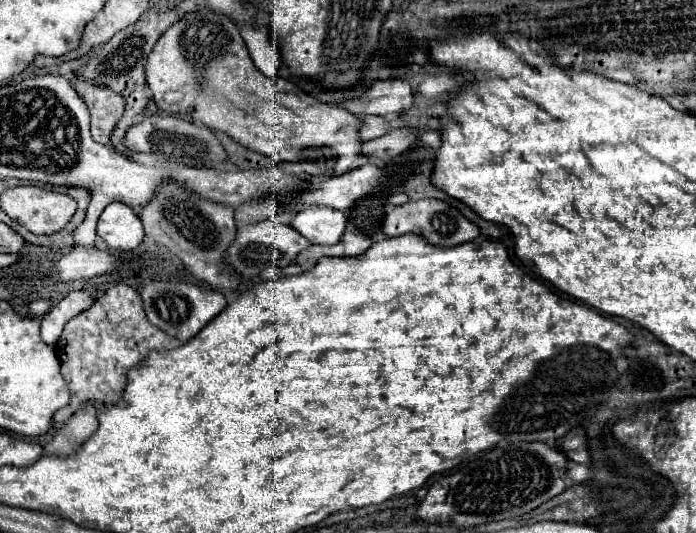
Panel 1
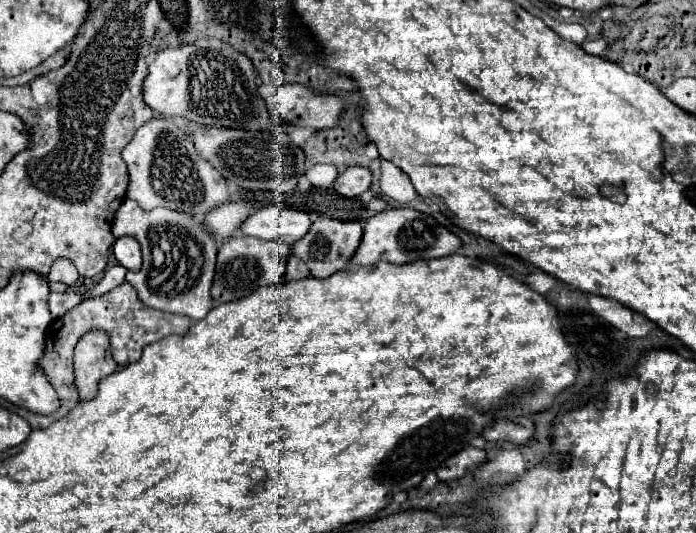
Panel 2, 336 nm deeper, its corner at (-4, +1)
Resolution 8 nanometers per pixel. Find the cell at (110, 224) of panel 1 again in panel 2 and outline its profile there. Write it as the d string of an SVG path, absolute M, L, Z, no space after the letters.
M131 236L117 238L113 244L113 254L115 254L117 262L121 262L127 270L137 272L141 268L141 248L135 238L131 238Z

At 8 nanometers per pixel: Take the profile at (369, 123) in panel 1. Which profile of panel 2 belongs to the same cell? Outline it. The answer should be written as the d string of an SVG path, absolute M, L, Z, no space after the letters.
M313 164L309 170L307 170L307 178L309 182L315 186L315 188L327 188L335 182L339 170L331 164Z

